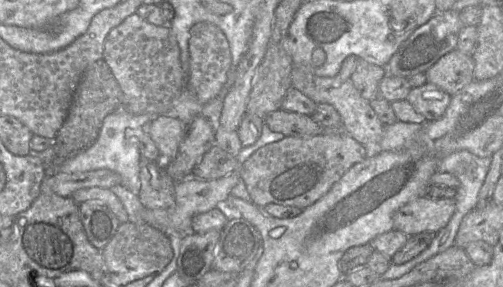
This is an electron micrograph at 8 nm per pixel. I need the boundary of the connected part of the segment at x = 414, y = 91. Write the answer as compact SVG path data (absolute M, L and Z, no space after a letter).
M426 82L420 87L412 88L406 100L415 111L423 115L427 122L443 116L452 96L438 86Z

